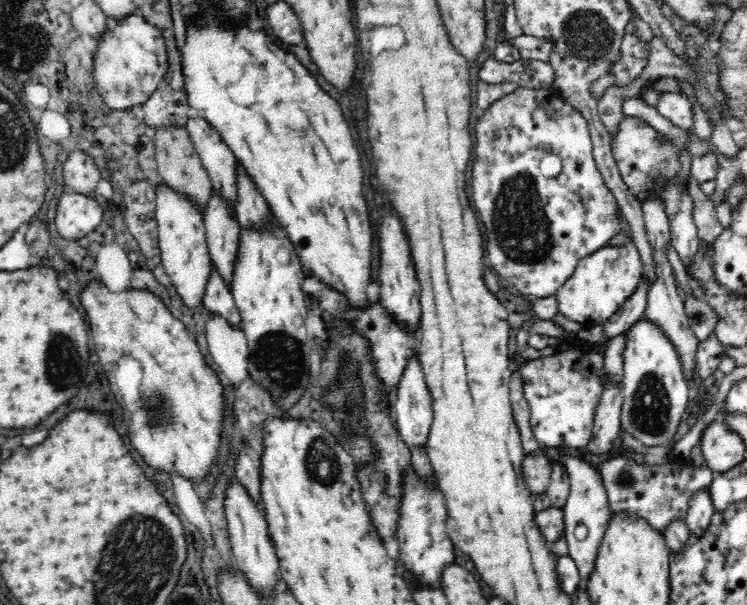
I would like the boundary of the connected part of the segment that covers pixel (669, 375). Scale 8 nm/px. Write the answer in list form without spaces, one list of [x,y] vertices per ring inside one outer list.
[[[644,316],[640,319],[624,332],[627,341],[623,352],[621,430],[644,446],[666,446],[671,450],[682,416],[692,398],[692,390],[670,339],[657,324]]]

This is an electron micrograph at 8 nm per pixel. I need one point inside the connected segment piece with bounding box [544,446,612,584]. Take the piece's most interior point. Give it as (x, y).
(586, 514)

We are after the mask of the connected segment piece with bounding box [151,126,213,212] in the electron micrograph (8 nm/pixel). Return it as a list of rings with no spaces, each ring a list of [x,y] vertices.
[[[160,126],[151,131],[154,137],[154,152],[157,162],[157,171],[174,192],[185,194],[187,198],[195,202],[195,206],[200,212],[206,210],[208,200],[212,196],[213,186],[208,176],[207,170],[203,167],[201,158],[196,152],[195,146],[191,142],[191,136],[185,127],[179,126]]]

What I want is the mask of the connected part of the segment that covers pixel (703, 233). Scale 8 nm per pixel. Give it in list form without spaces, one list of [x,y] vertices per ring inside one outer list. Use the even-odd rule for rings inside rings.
[[[690,176],[687,184],[688,195],[693,201],[692,219],[698,229],[698,237],[706,242],[712,242],[724,230],[716,216],[716,207],[709,195],[704,194],[701,184]]]

